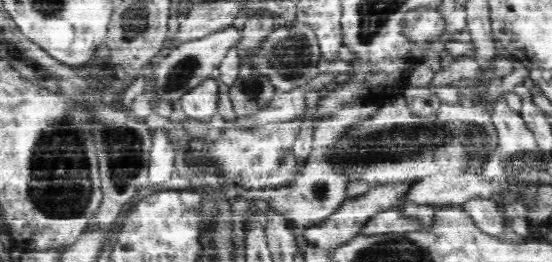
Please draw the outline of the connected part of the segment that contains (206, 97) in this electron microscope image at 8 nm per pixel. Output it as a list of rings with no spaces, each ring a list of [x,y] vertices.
[[[210,77],[202,85],[194,87],[180,98],[179,103],[186,117],[208,121],[215,113],[218,113],[218,94],[218,81]]]

